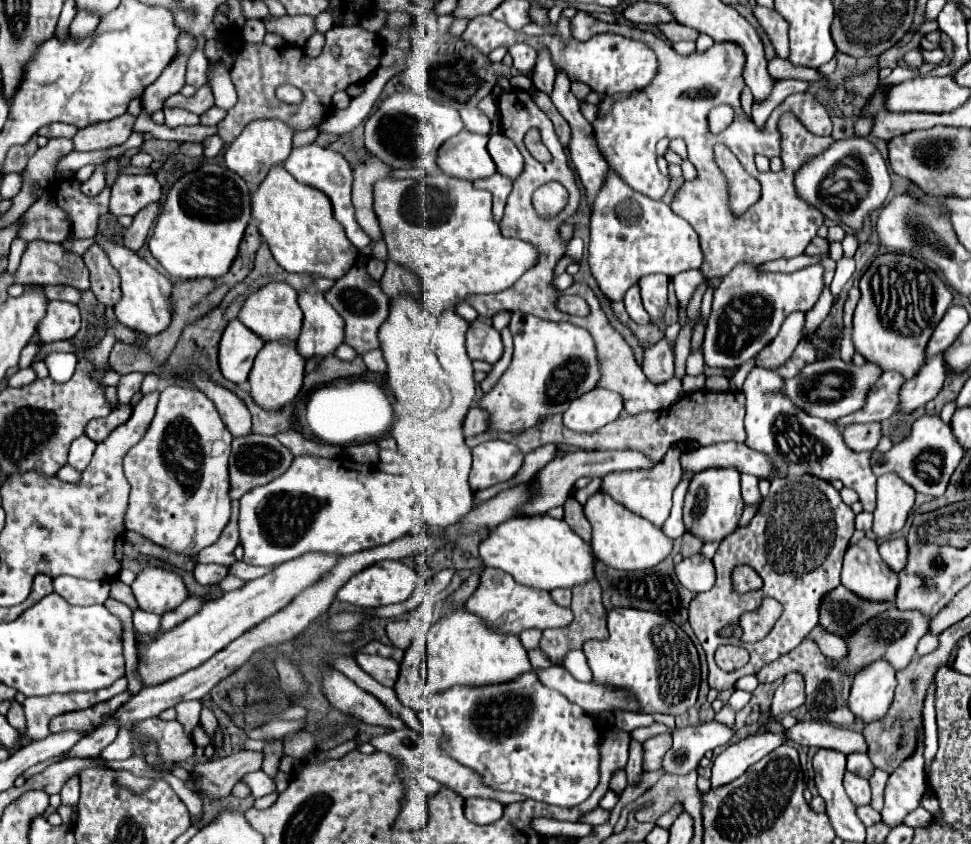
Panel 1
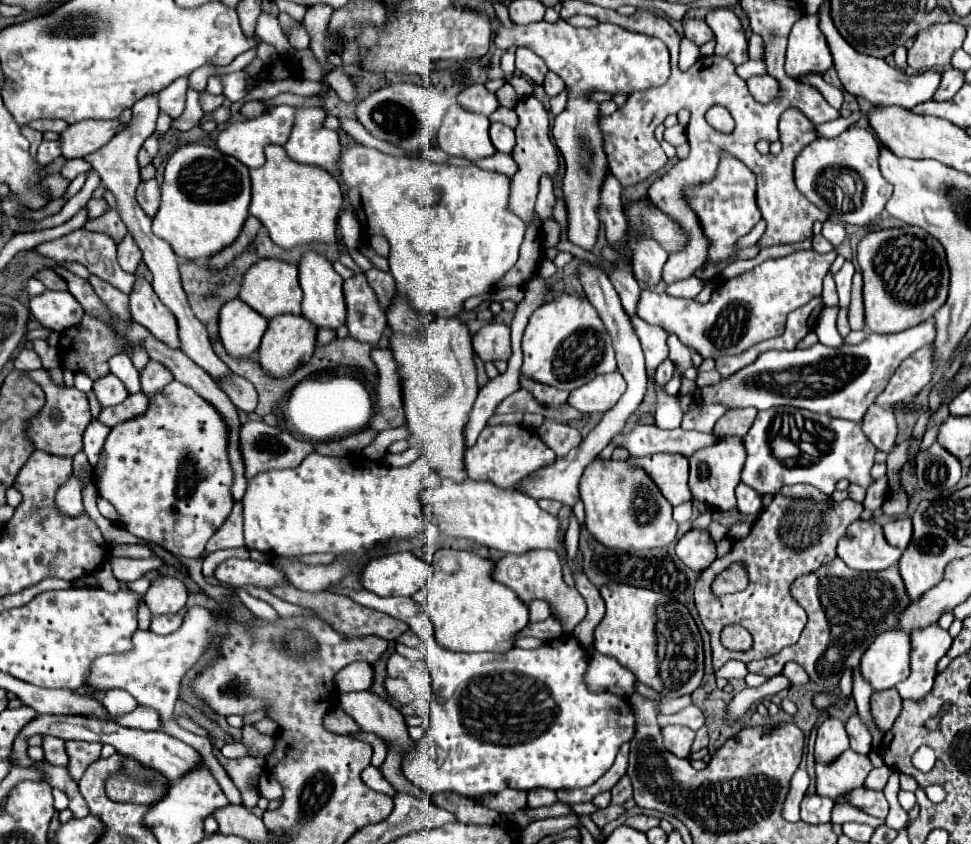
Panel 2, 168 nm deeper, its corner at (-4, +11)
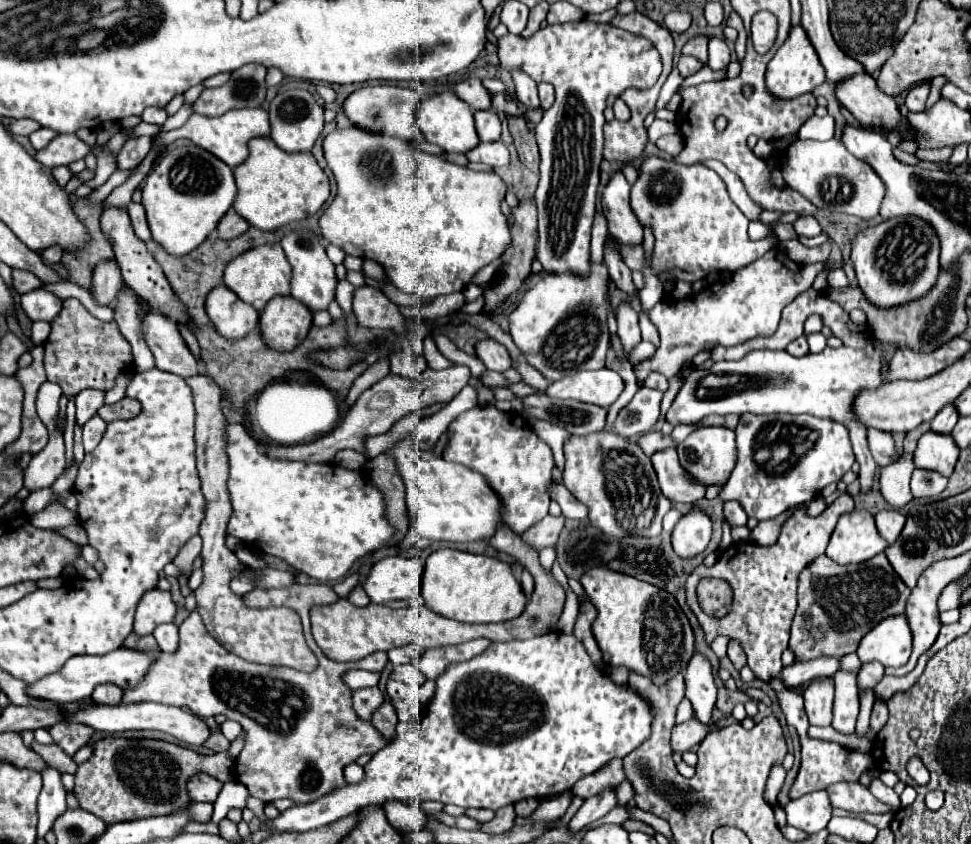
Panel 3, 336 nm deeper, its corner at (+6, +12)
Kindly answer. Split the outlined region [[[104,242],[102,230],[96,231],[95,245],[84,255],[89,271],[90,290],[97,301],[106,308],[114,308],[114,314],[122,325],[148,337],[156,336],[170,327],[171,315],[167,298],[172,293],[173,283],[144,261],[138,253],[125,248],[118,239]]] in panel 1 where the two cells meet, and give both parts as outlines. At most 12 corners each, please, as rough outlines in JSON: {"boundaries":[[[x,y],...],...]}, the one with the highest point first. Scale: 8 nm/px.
{"boundaries":[[[118,239],[95,243],[120,277],[114,314],[148,337],[170,327],[173,283]],[[95,244],[84,255],[89,289],[114,308],[122,296],[120,277]]]}

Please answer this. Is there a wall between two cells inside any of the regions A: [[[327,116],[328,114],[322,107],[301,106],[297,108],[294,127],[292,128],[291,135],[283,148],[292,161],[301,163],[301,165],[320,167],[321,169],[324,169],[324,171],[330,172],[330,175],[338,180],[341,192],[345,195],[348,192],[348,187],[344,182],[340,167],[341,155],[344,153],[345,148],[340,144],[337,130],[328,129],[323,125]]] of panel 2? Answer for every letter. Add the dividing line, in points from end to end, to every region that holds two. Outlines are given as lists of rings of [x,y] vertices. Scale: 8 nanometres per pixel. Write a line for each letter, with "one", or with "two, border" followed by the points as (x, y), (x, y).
A: one

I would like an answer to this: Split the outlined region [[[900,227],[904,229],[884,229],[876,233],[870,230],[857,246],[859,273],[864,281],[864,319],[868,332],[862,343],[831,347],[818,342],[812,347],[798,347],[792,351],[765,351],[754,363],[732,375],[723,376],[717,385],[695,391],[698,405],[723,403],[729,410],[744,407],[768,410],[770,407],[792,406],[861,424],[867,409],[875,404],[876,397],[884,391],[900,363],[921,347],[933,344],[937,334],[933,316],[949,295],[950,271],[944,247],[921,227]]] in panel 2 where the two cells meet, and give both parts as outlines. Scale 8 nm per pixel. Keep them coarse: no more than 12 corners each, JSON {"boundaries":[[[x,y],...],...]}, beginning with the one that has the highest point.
{"boundaries":[[[921,227],[857,246],[868,333],[933,318],[949,295],[944,247]],[[935,319],[858,344],[765,351],[699,406],[799,407],[861,424]]]}

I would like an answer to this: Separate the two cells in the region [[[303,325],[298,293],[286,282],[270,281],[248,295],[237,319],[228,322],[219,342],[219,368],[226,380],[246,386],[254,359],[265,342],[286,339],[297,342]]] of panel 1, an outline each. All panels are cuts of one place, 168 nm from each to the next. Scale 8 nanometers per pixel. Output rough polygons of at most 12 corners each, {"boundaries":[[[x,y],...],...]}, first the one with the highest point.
{"boundaries":[[[270,281],[248,295],[237,320],[265,342],[297,342],[297,290]],[[240,320],[219,342],[226,380],[246,386],[265,340]]]}

